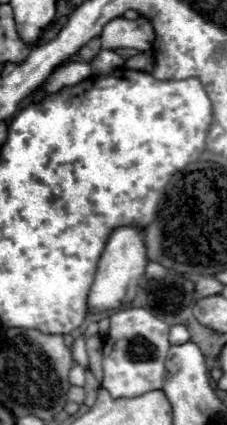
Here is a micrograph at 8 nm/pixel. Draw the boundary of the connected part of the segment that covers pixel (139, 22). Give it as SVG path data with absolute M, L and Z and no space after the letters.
M116 17L104 25L100 33L102 47L118 49L118 47L134 47L138 51L148 51L150 39L154 39L154 29L148 19L140 17L136 21L128 21L124 17Z

